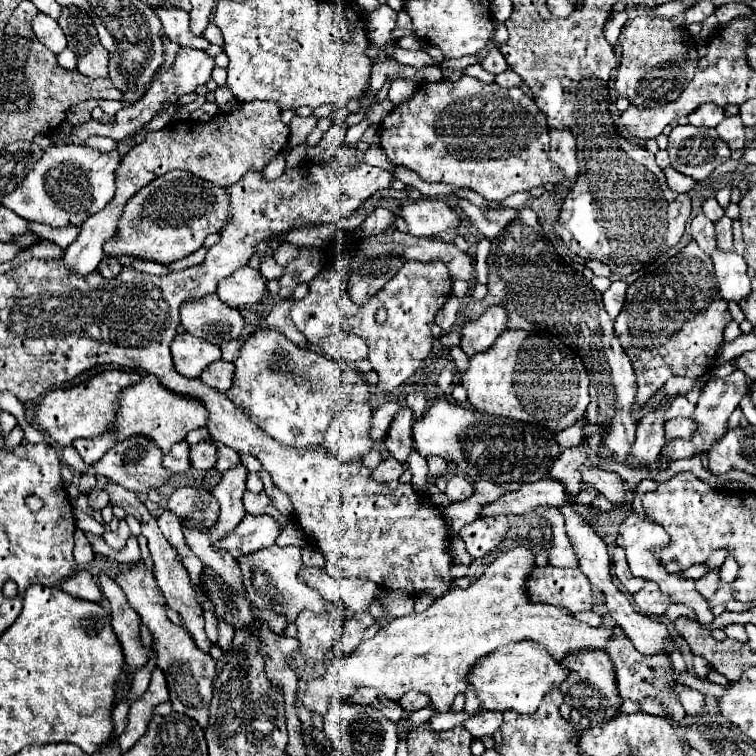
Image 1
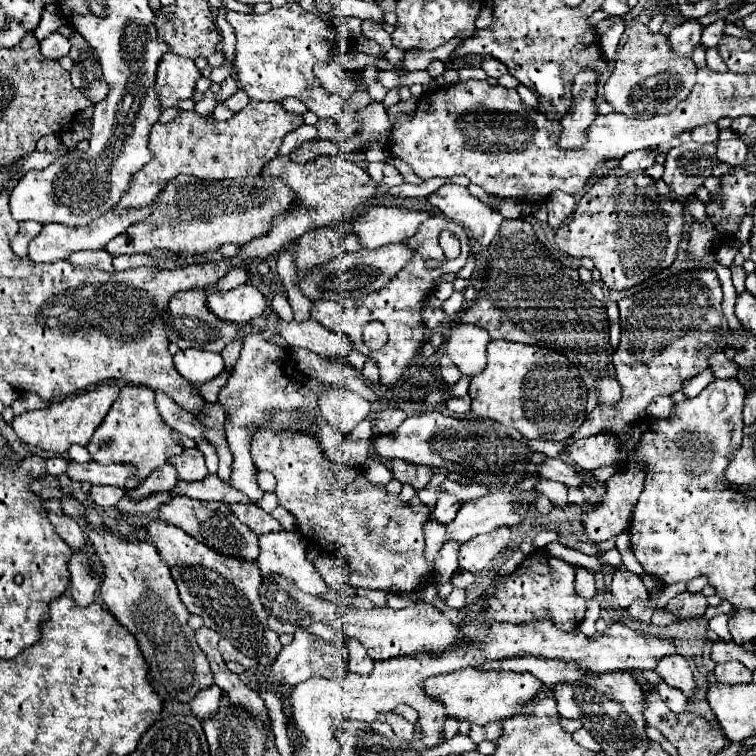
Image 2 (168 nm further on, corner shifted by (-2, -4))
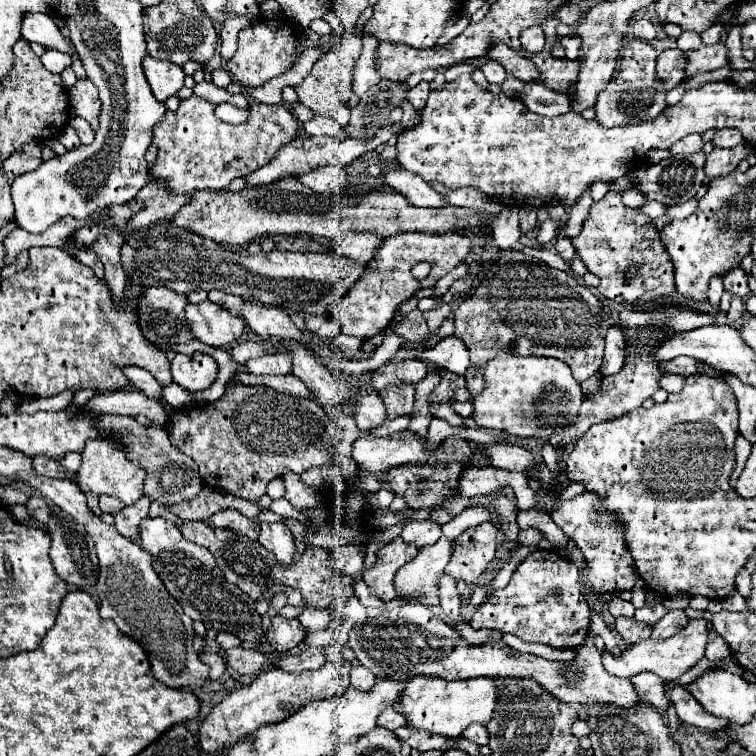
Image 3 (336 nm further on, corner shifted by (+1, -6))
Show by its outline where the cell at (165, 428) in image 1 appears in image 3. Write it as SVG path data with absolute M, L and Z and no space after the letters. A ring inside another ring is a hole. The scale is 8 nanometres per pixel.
M99 437L99 439L91 439L91 441L85 443L85 449L81 453L83 463L77 471L75 483L81 489L81 493L85 493L85 495L87 493L91 493L95 497L113 495L113 497L119 497L125 505L131 505L141 497L145 469L127 461L125 453L121 453L121 449L117 445L113 445L115 441L109 441L109 439L111 437Z

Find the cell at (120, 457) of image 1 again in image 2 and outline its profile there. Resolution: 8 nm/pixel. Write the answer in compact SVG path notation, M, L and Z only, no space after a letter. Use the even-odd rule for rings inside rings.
M68 463L68 477L76 481L88 481L90 485L116 485L124 487L132 479L132 467L120 467L118 463L100 465L100 463Z

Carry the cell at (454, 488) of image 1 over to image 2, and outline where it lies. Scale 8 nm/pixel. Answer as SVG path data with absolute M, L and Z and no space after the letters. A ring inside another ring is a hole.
M442 491L440 497L438 497L438 503L436 503L434 511L432 511L432 517L436 521L440 521L440 523L450 523L456 517L456 511L460 509L460 505L462 503L452 493Z

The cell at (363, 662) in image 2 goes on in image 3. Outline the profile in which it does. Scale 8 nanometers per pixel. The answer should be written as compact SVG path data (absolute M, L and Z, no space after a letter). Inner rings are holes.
M357 665L351 669L351 685L357 687L359 691L367 691L377 683L377 677L363 665Z

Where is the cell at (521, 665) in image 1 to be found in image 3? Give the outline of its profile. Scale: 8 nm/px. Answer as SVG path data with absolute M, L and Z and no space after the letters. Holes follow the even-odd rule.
M413 677L401 691L399 713L407 717L409 729L421 729L437 735L459 737L471 723L489 723L497 703L497 687L489 677L469 681L447 681L441 677Z

